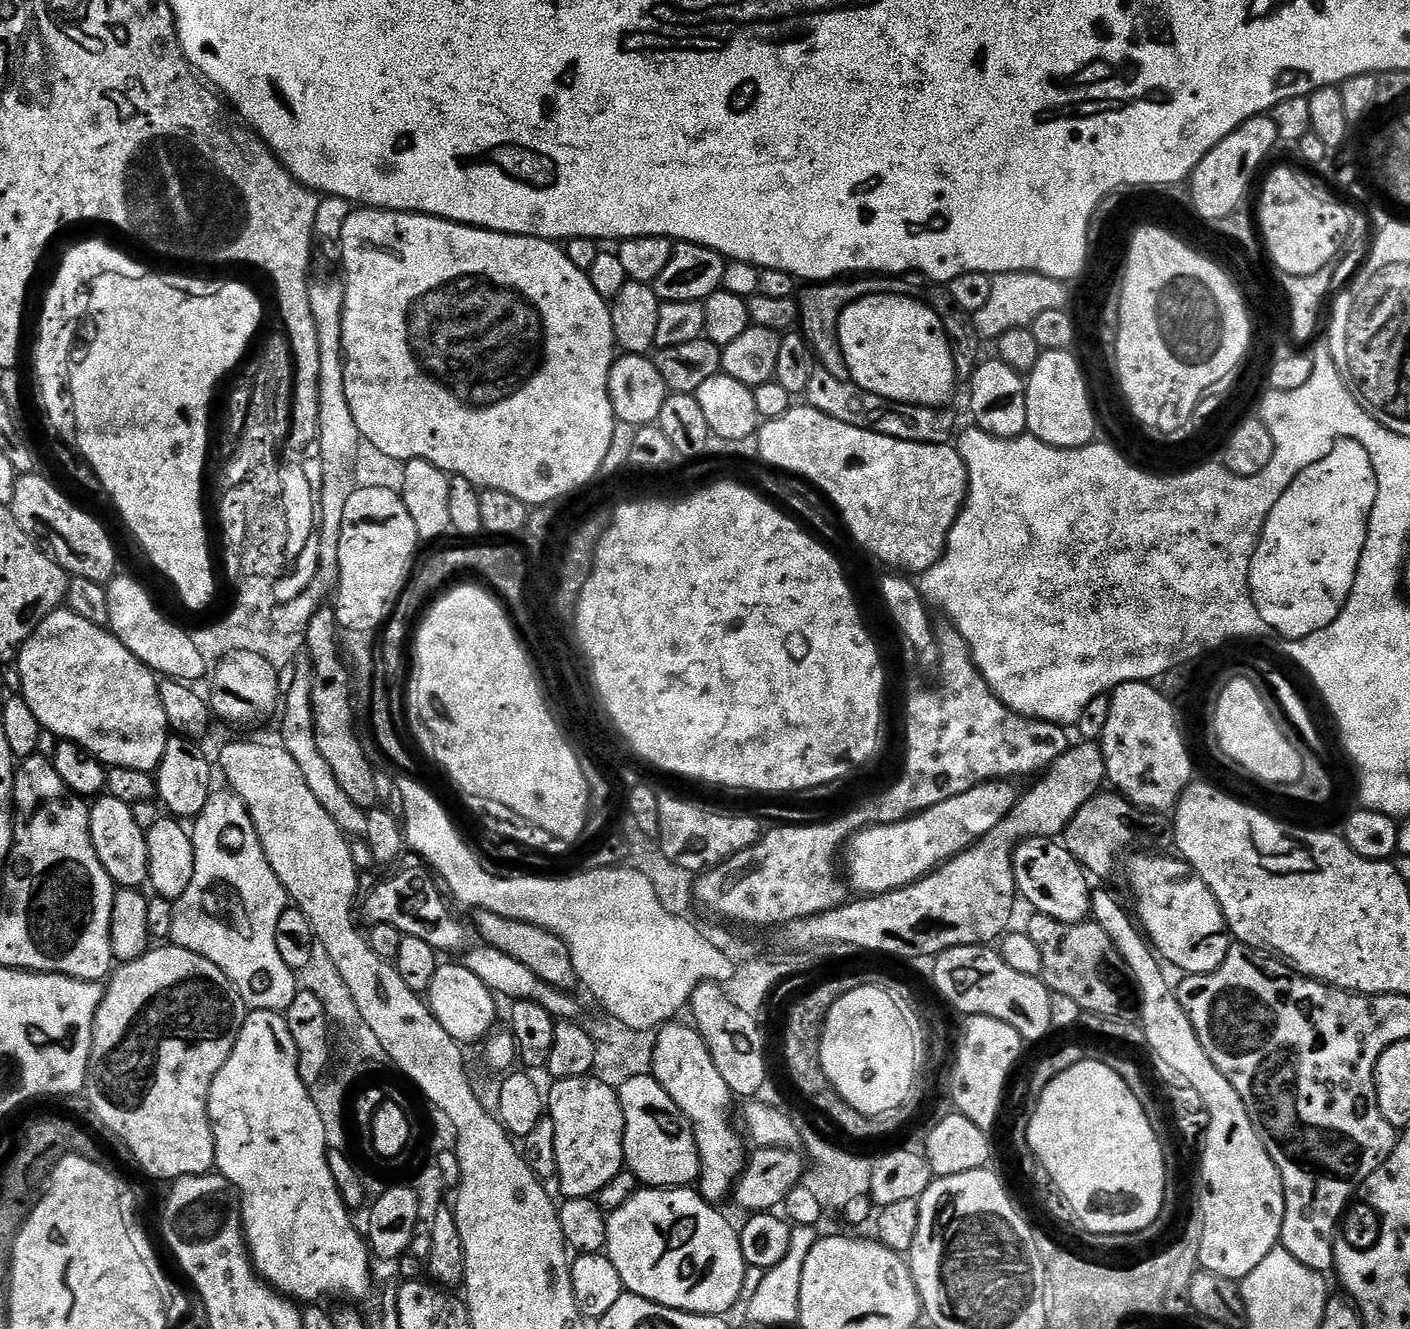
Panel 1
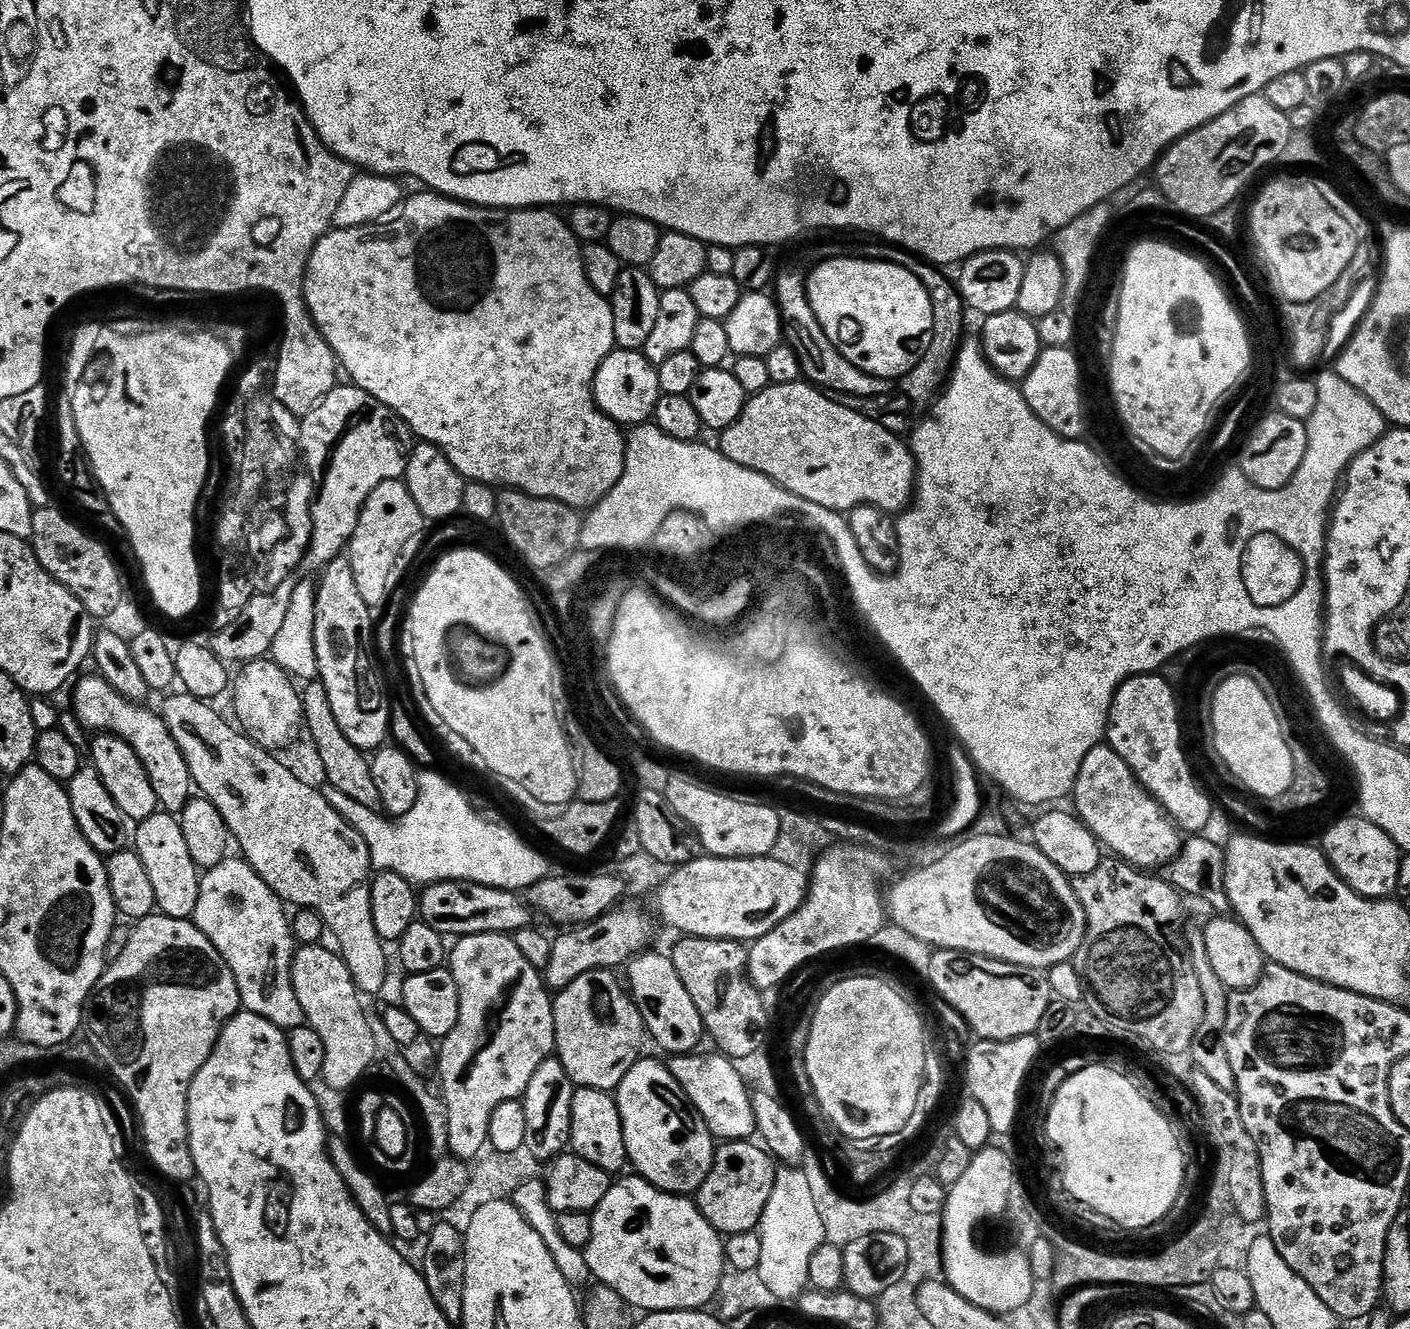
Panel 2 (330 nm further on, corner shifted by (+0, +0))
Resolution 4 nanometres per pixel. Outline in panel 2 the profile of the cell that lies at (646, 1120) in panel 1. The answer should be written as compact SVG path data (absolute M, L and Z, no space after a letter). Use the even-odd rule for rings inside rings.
M637 1059L614 1089L628 1160L655 1188L678 1196L695 1194L710 1174L717 1141L702 1117L692 1111L692 1103L670 1074L667 1063L644 1059Z

